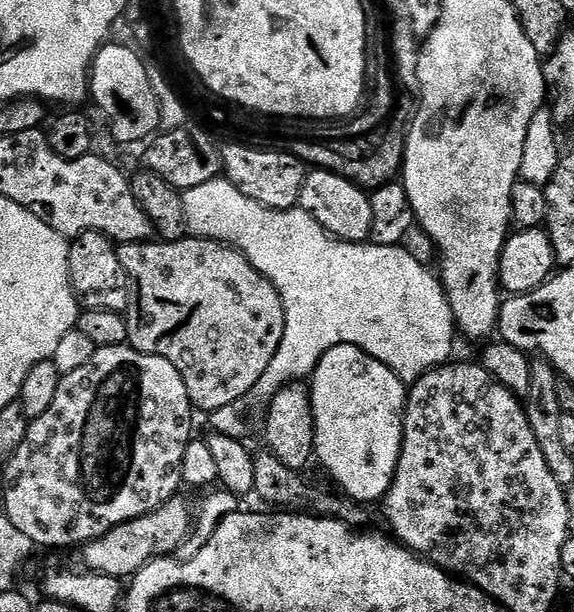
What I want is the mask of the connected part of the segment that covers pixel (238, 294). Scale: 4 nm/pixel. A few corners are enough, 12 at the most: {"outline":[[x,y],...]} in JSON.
{"outline":[[214,238],[127,242],[128,345],[198,411],[279,352],[271,280]]}

